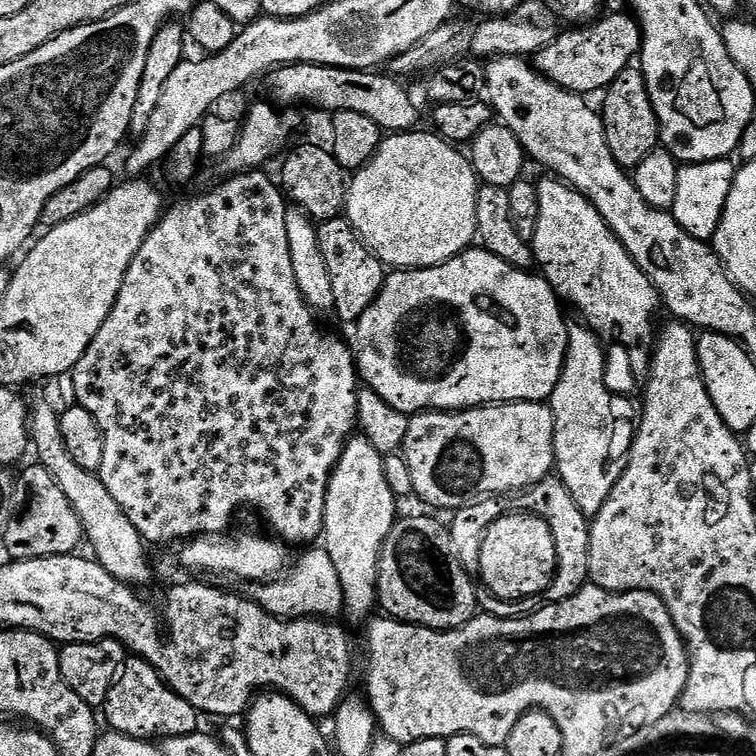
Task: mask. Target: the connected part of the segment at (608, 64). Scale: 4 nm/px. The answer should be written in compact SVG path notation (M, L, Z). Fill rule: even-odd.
M616 12L613 16L601 15L595 22L583 26L572 26L569 32L561 31L534 57L534 67L550 82L562 86L567 92L587 97L588 92L603 93L639 57L640 25L632 14L623 16Z

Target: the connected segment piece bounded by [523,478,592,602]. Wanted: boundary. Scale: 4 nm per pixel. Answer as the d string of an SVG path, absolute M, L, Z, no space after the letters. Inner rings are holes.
M556 478L538 482L536 487L531 489L524 498L525 506L523 507L530 510L532 514L540 516L549 524L554 538L554 546L557 547L559 568L556 571L555 580L546 591L547 599L555 602L570 598L590 580L588 563L590 562L590 534L592 530L589 517L584 516L582 510L578 510L578 502L574 502L574 498L570 498L570 490L566 490L566 486Z

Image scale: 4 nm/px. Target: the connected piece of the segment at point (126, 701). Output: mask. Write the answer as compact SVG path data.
M128 658L124 667L112 683L110 694L102 705L102 716L108 719L107 727L123 736L133 736L136 740L163 742L172 736L188 736L197 731L198 713L186 698L177 694L156 672L153 664L139 658Z

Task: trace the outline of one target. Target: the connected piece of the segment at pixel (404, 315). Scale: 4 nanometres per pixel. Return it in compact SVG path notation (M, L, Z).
M473 246L467 252L460 252L450 258L445 264L435 264L433 268L410 268L407 270L392 270L384 277L384 285L374 302L362 314L362 318L354 325L356 341L351 341L350 347L354 353L354 363L359 376L367 387L374 390L394 410L405 414L427 412L429 410L463 410L478 408L489 404L511 404L522 400L544 402L549 399L558 384L560 371L564 365L564 351L568 345L569 325L564 324L564 316L560 313L562 301L556 291L548 285L543 275L531 276L531 271L515 268L502 258L490 254L482 246Z

